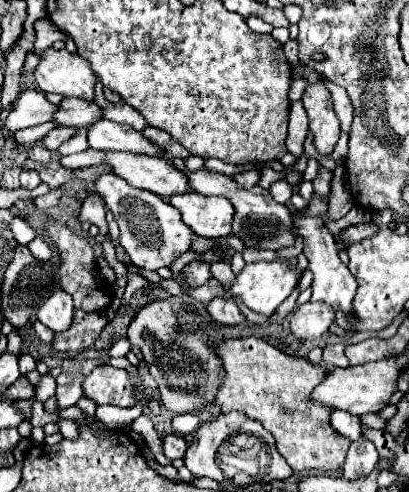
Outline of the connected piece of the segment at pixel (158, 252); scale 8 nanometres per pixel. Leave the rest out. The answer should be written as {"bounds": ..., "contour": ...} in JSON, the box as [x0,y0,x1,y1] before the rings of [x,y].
{"bounds":[94,173,194,271],"contour":[[[106,173],[98,181],[94,181],[94,191],[102,195],[110,211],[114,211],[116,223],[120,227],[118,241],[126,249],[136,267],[158,271],[160,267],[170,267],[170,263],[178,255],[190,249],[194,237],[192,229],[184,225],[178,209],[164,203],[158,195],[144,189],[134,189],[132,185],[128,185],[126,181],[122,181],[112,173]]]}

